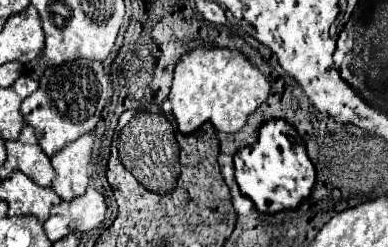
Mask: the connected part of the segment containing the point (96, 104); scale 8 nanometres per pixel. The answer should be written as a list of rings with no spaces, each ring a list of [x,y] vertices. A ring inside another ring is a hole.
[[[68,60],[60,66],[46,68],[40,78],[40,88],[22,102],[24,120],[34,126],[42,150],[52,156],[66,142],[94,130],[100,112],[108,100],[108,76],[102,62],[94,60]]]

